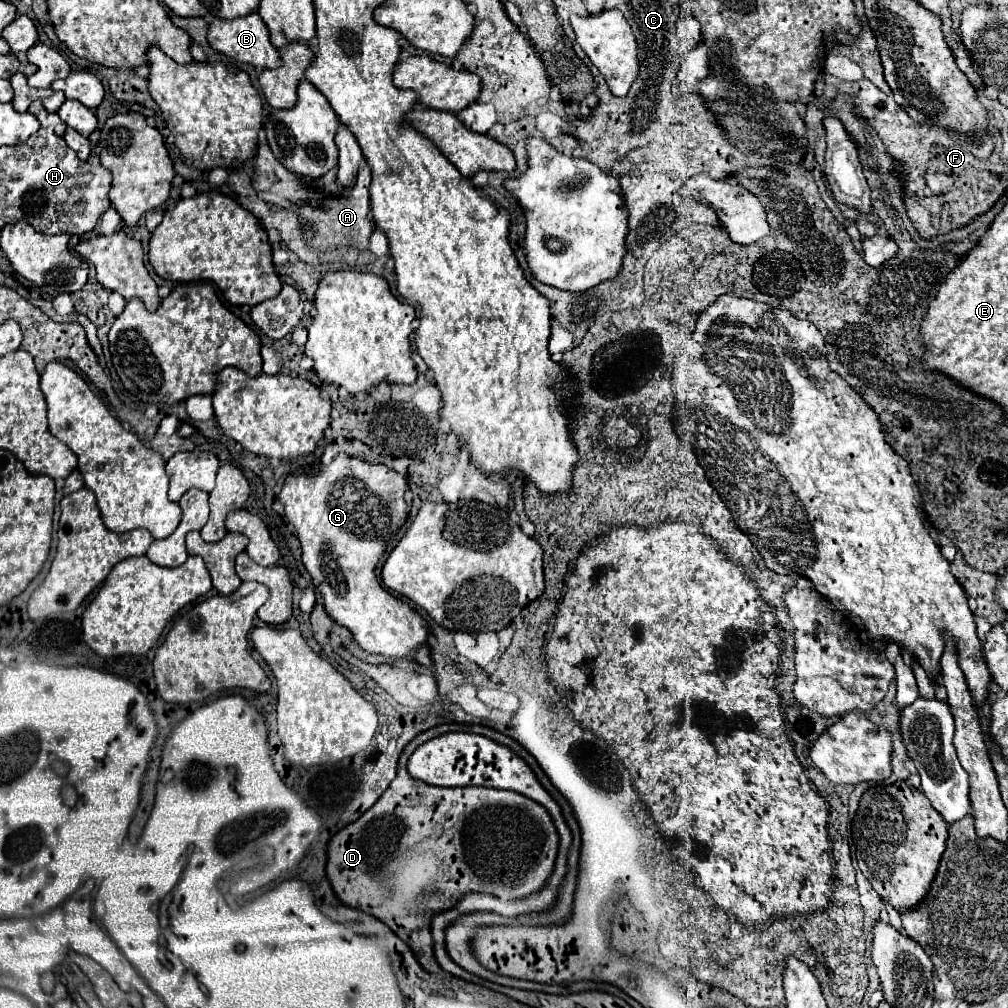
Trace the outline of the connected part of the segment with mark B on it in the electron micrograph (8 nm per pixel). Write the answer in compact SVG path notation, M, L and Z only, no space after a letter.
M256 11L246 15L246 17L236 17L236 19L220 19L220 17L216 17L208 25L208 43L216 51L220 51L220 53L224 53L224 55L228 55L228 57L232 57L236 61L250 63L254 67L274 69L274 67L280 65L280 53L270 43L268 29L266 29L264 21L260 19L260 15Z

